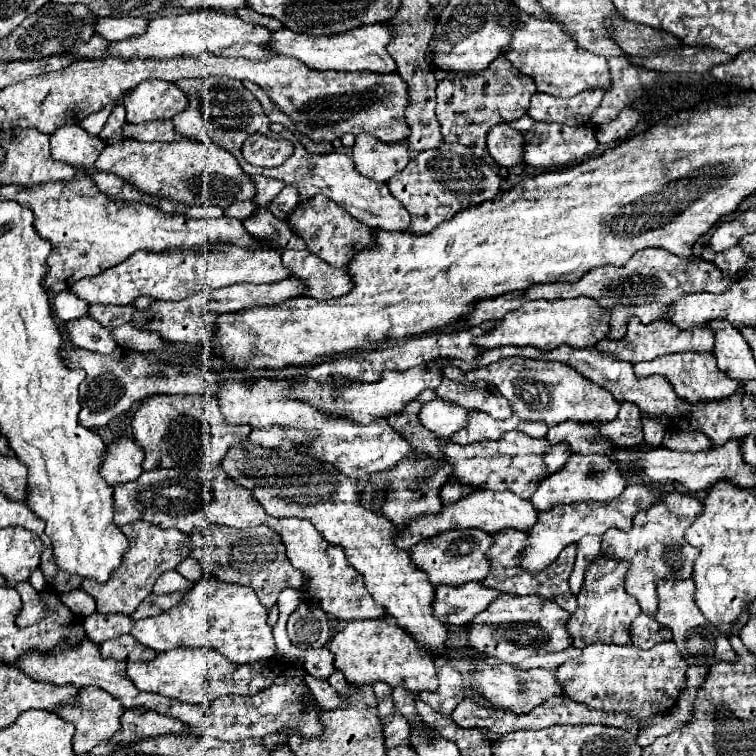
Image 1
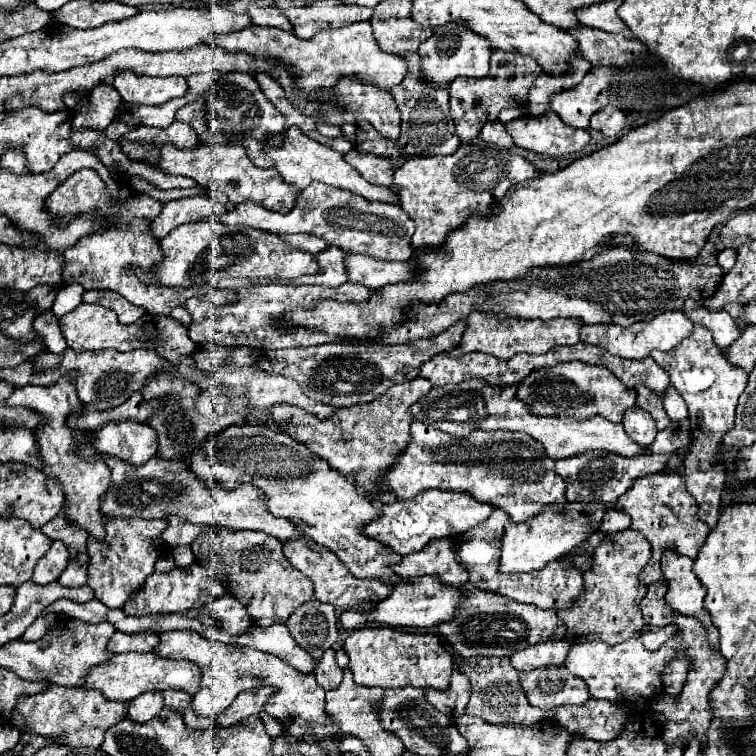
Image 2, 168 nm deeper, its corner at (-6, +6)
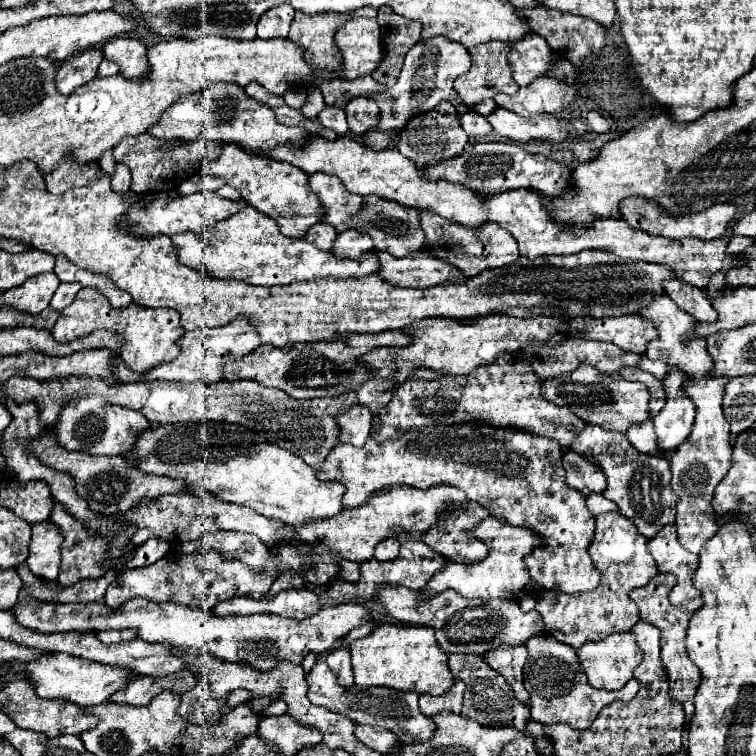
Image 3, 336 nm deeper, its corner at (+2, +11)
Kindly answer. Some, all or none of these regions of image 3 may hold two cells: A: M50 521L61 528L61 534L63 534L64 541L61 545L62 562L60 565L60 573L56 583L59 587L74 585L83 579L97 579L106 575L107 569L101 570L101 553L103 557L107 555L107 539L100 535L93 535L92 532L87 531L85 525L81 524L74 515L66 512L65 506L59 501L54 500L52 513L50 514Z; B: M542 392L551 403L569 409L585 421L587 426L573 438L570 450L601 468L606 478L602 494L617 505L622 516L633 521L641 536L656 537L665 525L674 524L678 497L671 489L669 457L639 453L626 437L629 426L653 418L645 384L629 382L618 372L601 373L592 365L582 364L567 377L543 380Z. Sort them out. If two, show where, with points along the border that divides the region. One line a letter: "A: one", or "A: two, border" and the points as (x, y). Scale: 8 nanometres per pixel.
A: one
B: two, border (587, 425), (598, 425), (625, 434)

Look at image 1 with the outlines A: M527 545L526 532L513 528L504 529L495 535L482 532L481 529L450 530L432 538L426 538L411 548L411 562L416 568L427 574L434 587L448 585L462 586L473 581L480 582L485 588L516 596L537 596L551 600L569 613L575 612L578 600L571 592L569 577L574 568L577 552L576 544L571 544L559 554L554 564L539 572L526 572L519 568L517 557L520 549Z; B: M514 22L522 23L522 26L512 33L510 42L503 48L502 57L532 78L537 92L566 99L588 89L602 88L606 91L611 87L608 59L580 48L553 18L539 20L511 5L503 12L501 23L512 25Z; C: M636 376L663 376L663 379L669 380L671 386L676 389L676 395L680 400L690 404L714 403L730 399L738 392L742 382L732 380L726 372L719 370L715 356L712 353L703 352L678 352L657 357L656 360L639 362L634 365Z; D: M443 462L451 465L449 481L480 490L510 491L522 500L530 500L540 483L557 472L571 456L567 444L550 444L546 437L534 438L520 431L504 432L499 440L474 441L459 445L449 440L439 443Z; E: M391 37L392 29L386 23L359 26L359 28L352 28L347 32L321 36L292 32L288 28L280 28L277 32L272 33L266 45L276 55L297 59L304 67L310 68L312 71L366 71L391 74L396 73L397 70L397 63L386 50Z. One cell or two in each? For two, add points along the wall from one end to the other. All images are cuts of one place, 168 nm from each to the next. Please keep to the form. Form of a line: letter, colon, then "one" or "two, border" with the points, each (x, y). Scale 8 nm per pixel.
A: two, border (492, 535), (491, 545), (485, 552), (489, 566), (481, 582)
B: one
C: one
D: one
E: one

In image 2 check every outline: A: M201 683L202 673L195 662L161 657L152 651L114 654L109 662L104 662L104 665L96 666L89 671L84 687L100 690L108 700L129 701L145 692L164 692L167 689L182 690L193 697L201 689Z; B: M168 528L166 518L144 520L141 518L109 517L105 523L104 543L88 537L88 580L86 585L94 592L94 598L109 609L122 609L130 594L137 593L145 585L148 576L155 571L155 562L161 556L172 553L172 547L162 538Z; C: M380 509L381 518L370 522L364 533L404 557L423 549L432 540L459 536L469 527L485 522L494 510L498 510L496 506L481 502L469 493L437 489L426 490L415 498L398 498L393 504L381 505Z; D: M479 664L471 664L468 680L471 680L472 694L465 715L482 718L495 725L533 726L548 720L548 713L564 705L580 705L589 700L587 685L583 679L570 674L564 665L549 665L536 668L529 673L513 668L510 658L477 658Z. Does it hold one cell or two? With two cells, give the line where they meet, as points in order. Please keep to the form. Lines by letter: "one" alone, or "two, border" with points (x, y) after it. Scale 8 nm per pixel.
A: one
B: one
C: one
D: two, border (518, 671), (516, 673), (517, 680), (526, 700), (531, 705), (540, 707), (547, 713)

